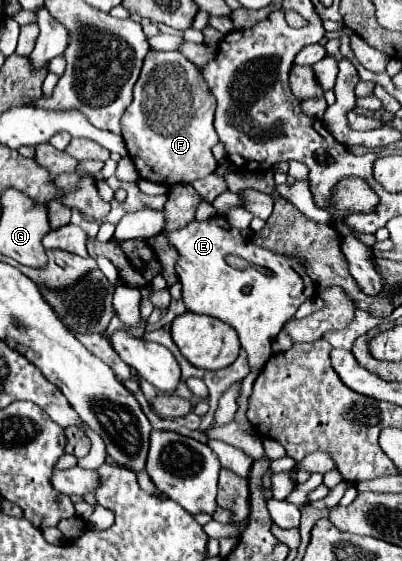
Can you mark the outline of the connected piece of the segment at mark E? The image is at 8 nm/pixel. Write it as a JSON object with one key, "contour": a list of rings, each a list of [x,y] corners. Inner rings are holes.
{"contour":[[[212,216],[208,220],[194,220],[190,222],[186,228],[180,228],[176,232],[172,232],[168,236],[168,240],[178,248],[180,252],[180,260],[176,262],[176,274],[178,280],[182,284],[182,300],[186,304],[186,308],[190,312],[198,312],[198,314],[208,314],[214,316],[222,322],[226,322],[228,326],[232,326],[240,338],[242,348],[248,354],[248,366],[252,372],[258,372],[258,368],[264,366],[264,362],[268,362],[268,358],[272,356],[272,342],[276,340],[282,324],[296,314],[296,310],[300,308],[300,304],[308,298],[316,296],[316,286],[312,284],[312,280],[308,280],[306,276],[306,268],[304,264],[300,264],[296,260],[296,256],[288,256],[288,254],[276,254],[268,248],[260,248],[256,244],[252,244],[252,240],[244,238],[240,230],[232,228],[228,224],[228,220],[224,216]],[[228,254],[236,254],[246,258],[248,262],[256,264],[258,268],[266,268],[270,274],[264,274],[262,270],[236,270],[230,268],[226,264],[226,256]]]}

